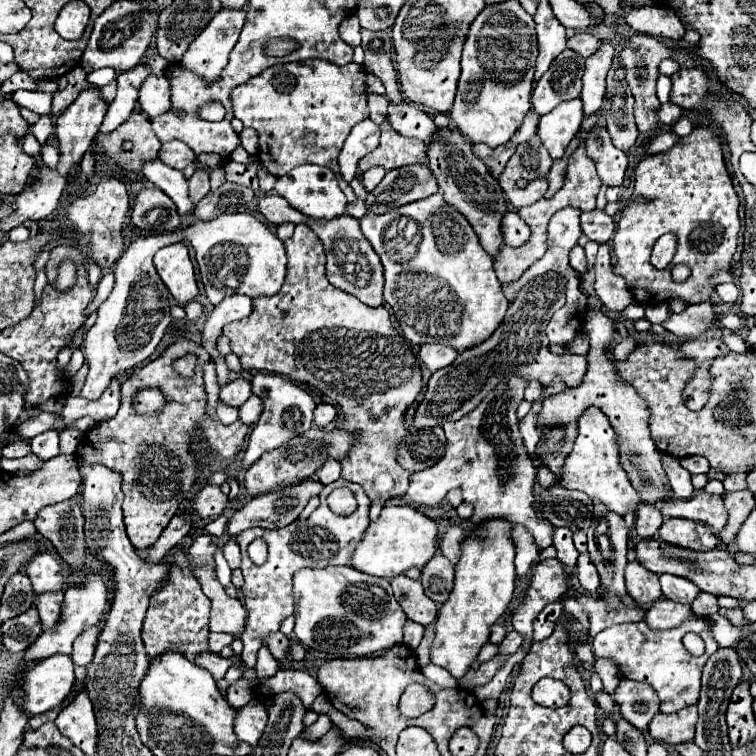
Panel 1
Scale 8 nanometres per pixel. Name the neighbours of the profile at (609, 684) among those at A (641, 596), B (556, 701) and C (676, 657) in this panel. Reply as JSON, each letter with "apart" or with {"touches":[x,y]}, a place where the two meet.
{"A":"apart","B":"apart","C":{"touches":[612,661]}}

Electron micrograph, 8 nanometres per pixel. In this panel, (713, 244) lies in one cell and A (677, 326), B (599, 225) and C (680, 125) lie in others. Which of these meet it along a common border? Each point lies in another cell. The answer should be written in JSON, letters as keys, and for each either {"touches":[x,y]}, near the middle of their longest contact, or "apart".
{"A":{"touches":[698,303]},"B":{"touches":[614,231]},"C":{"touches":[688,134]}}

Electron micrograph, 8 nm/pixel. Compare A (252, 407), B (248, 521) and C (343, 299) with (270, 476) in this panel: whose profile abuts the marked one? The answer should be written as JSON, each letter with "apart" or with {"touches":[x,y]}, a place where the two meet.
{"A":"apart","B":{"touches":[283,487]},"C":{"touches":[351,443]}}

